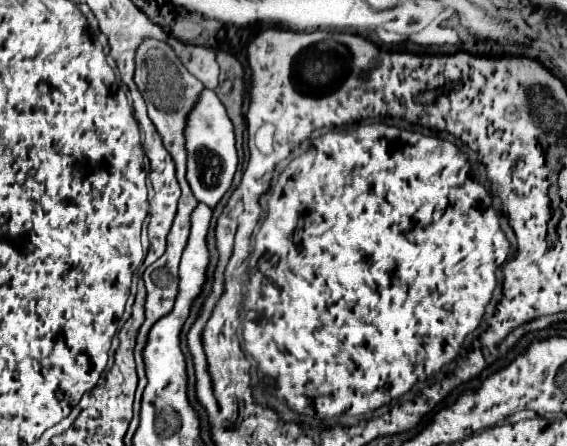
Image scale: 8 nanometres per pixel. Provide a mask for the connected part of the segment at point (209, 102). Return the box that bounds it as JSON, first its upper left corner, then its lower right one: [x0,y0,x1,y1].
[186,90,238,208]

